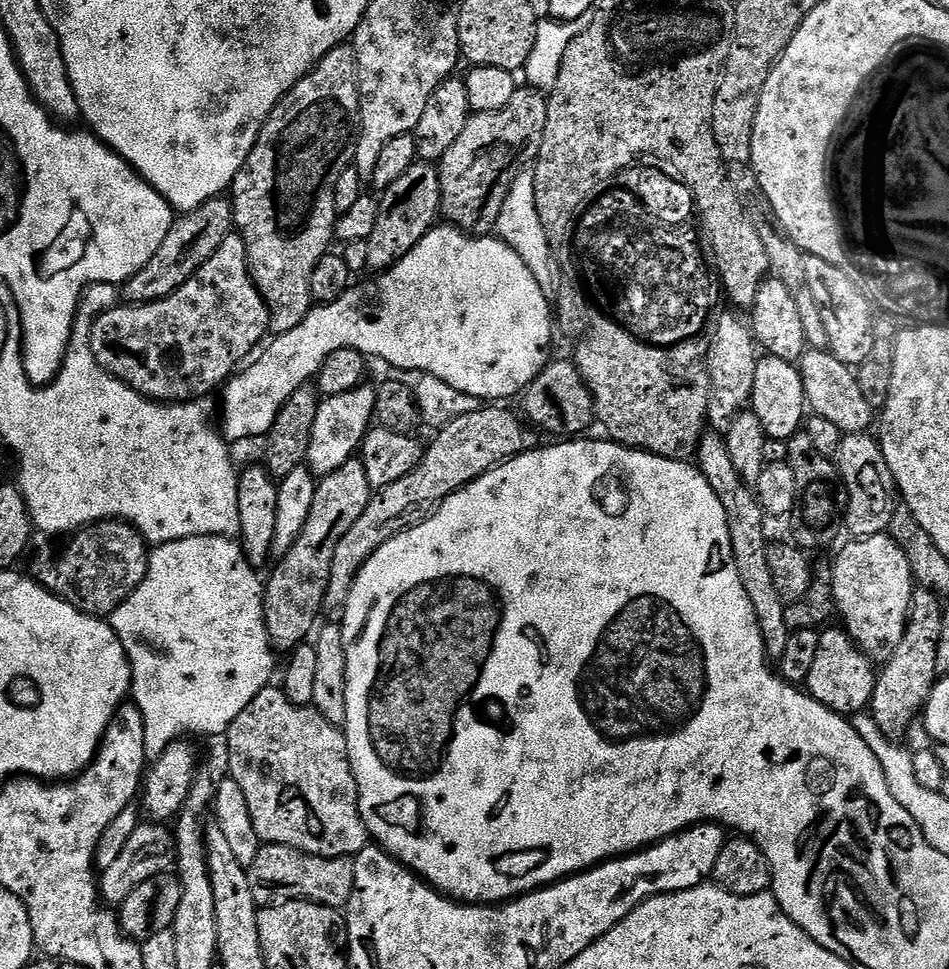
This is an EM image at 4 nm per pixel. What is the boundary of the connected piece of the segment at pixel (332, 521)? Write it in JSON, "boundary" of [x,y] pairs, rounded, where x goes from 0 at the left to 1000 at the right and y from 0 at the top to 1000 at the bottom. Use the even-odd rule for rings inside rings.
{"boundary":[[[379,473],[367,475],[334,498],[331,522],[322,535],[322,543],[318,543],[318,551],[314,551],[308,567],[290,583],[287,595],[280,599],[278,641],[282,647],[282,658],[292,670],[312,669],[326,659],[325,651],[334,647],[337,626],[342,626],[346,618],[352,568],[356,568],[356,559],[365,555],[369,543],[381,535],[393,511],[388,485]]]}

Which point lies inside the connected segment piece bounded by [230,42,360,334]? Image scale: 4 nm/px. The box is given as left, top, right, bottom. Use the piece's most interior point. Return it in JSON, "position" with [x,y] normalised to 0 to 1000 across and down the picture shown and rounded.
{"position":[327,143]}

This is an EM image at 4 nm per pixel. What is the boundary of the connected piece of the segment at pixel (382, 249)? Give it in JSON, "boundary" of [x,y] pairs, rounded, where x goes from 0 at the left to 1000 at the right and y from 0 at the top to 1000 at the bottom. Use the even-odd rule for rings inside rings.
{"boundary":[[[455,167],[434,169],[432,175],[428,175],[428,180],[424,180],[424,184],[419,184],[419,188],[412,190],[404,199],[398,229],[386,249],[389,275],[395,279],[412,277],[429,260],[436,258],[440,250],[445,250],[464,222],[464,179],[460,170]]]}

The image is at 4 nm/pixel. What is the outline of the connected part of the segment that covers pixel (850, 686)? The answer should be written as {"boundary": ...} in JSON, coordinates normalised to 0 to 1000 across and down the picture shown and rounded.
{"boundary":[[[872,646],[864,652],[865,670],[858,679],[857,687],[852,691],[849,701],[849,710],[855,718],[863,722],[865,727],[877,732],[879,735],[886,737],[899,737],[914,732],[919,725],[919,717],[921,716],[921,708],[923,707],[924,690],[919,690],[920,682],[900,664],[897,656],[888,647],[882,646],[877,648]]]}

